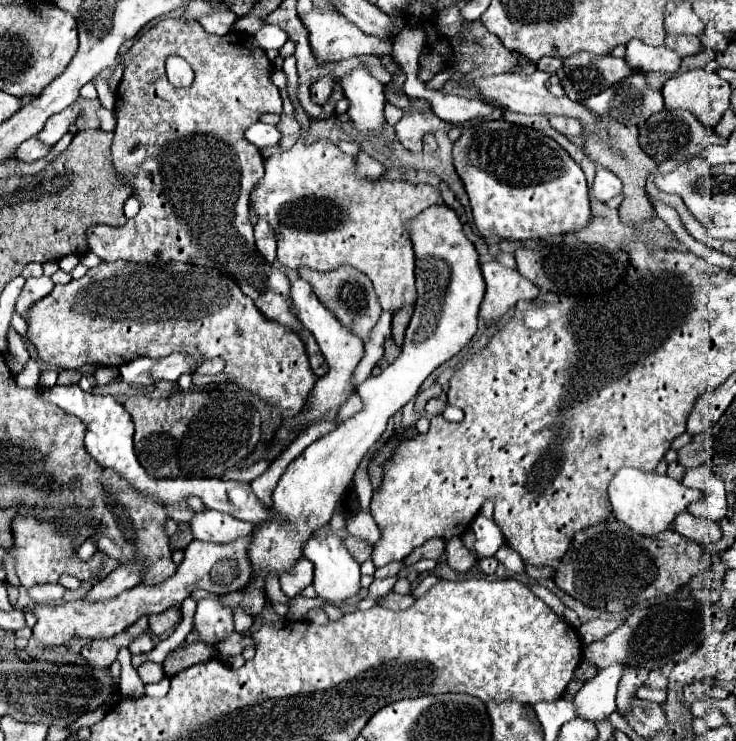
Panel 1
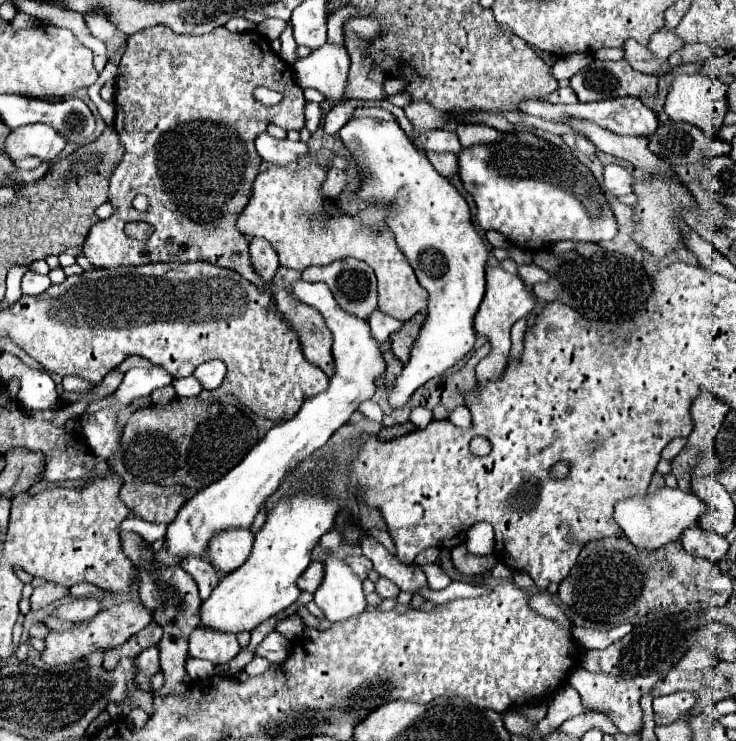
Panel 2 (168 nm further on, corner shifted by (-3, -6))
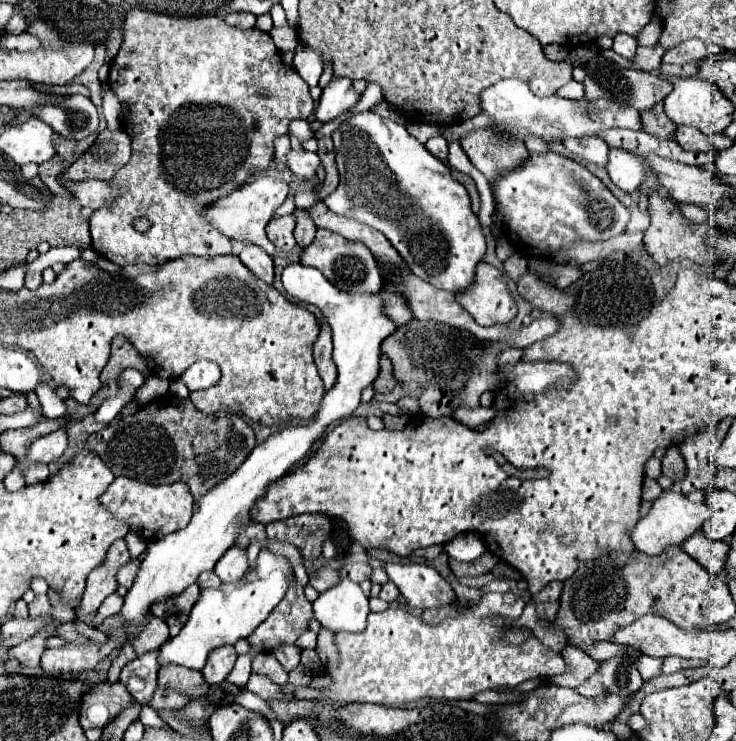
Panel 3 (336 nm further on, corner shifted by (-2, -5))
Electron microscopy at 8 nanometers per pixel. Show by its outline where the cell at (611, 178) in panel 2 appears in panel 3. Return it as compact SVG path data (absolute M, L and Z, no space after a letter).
M619 148L609 150L607 172L613 184L625 192L635 192L645 178L645 168L641 164L641 158Z

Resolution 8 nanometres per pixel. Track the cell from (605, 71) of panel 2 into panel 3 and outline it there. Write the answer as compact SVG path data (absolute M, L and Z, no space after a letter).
M597 54L595 58L591 58L583 68L587 72L587 76L583 80L585 98L587 100L607 98L607 100L613 100L613 102L619 102L619 104L631 102L631 106L635 106L639 112L643 112L643 110L653 108L655 102L663 100L673 90L671 82L667 82L665 78L661 78L657 74L643 72L643 70L627 70L627 68L621 68L613 60L607 60L601 54Z

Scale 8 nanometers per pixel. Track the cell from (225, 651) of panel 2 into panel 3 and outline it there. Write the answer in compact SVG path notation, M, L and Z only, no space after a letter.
M221 646L209 652L207 664L201 670L207 684L221 684L227 678L227 674L233 670L235 660L237 660L237 652L233 646Z

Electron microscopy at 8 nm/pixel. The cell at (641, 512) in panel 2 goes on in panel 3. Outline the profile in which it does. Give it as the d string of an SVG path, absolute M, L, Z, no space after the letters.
M665 490L653 502L651 510L643 518L637 520L637 524L631 528L629 536L639 552L655 556L655 554L663 552L667 546L681 546L683 540L689 538L691 534L695 534L709 516L711 516L711 510L707 508L707 504L697 504L697 502L691 502L685 494Z

